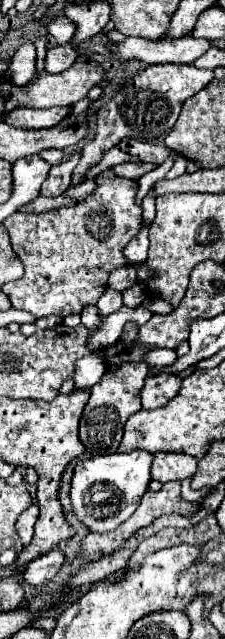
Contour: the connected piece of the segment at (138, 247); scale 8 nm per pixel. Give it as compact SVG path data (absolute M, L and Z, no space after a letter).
M142 226L138 230L138 234L126 246L124 256L130 260L130 264L144 264L146 262L146 258L148 258L148 226Z

